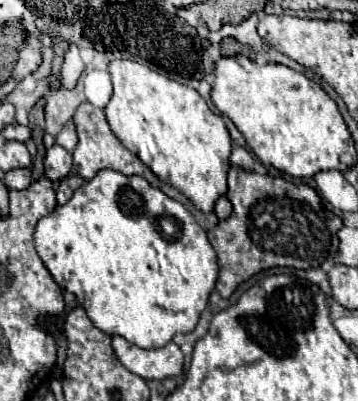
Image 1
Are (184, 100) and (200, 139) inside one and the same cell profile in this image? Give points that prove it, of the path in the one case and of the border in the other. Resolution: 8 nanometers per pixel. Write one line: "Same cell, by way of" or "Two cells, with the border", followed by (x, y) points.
Same cell, by way of (194, 118)

